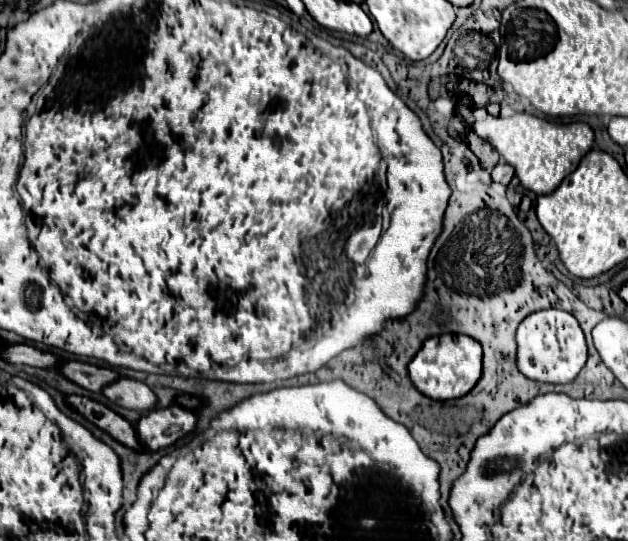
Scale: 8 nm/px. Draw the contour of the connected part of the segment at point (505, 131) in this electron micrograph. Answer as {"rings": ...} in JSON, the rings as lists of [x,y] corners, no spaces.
{"rings":[[[512,114],[508,118],[502,116],[486,116],[474,122],[474,132],[490,142],[498,154],[516,170],[522,186],[536,192],[546,194],[558,188],[558,184],[576,170],[580,158],[590,152],[594,142],[594,132],[584,122],[572,124],[554,124],[542,120],[532,114]]]}

